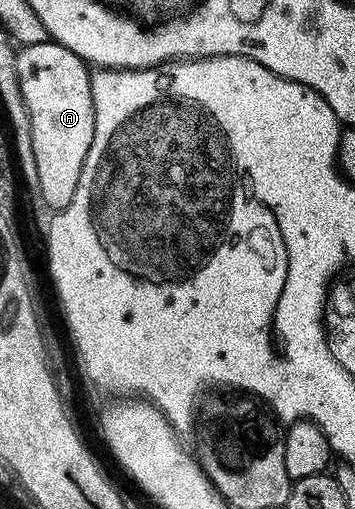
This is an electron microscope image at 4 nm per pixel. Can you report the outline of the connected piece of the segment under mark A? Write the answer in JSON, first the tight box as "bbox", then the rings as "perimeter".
{"bbox":[16,39,96,211],"perimeter":[[[36,39],[17,52],[16,70],[22,99],[30,115],[38,187],[48,209],[59,211],[70,207],[70,199],[74,199],[74,191],[78,191],[82,163],[86,163],[86,155],[94,139],[96,105],[92,101],[90,69],[81,57],[74,55],[74,51],[62,47],[58,42]]]}

